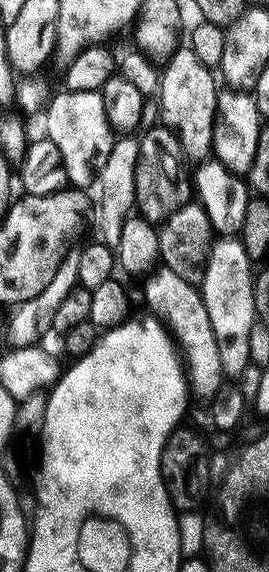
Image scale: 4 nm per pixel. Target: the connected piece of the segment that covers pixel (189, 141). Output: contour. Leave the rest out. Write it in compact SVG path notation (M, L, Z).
M190 49L176 50L168 58L166 65L160 76L162 124L177 133L188 158L206 158L214 146L216 99L219 90L212 77L214 74Z

